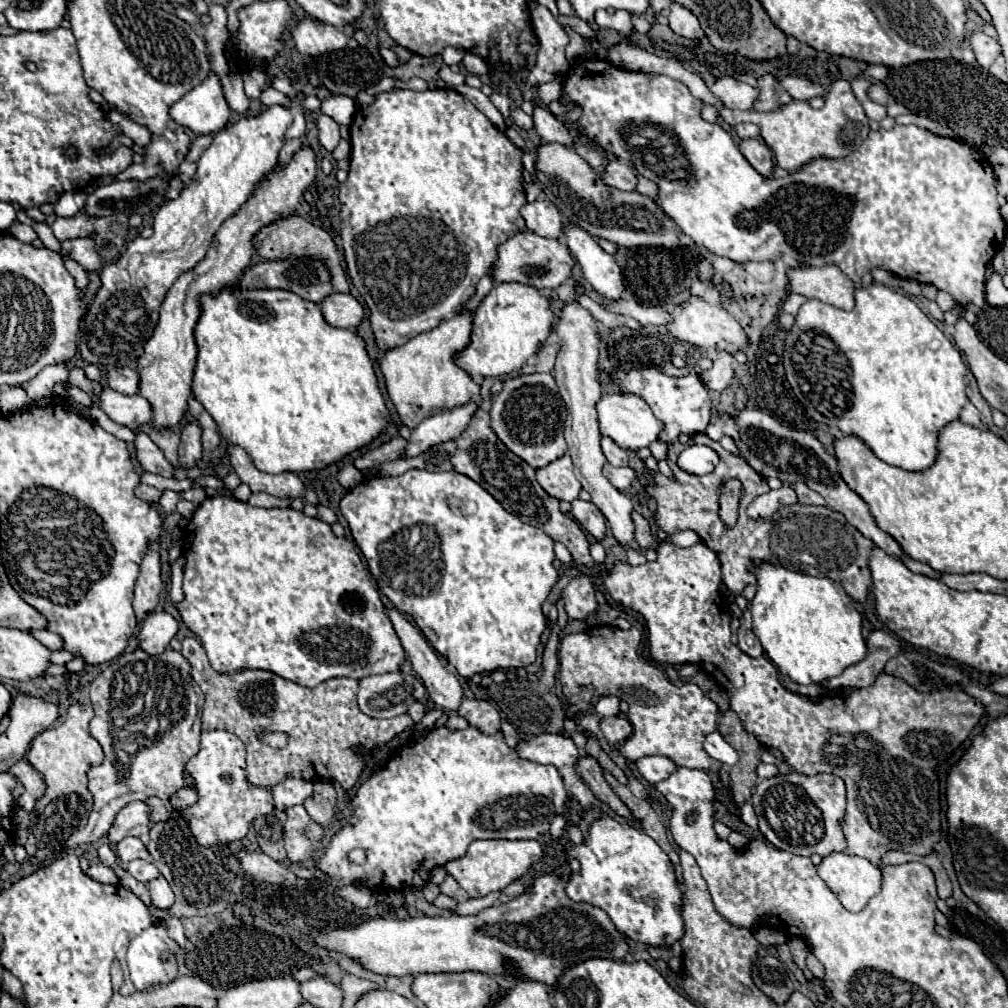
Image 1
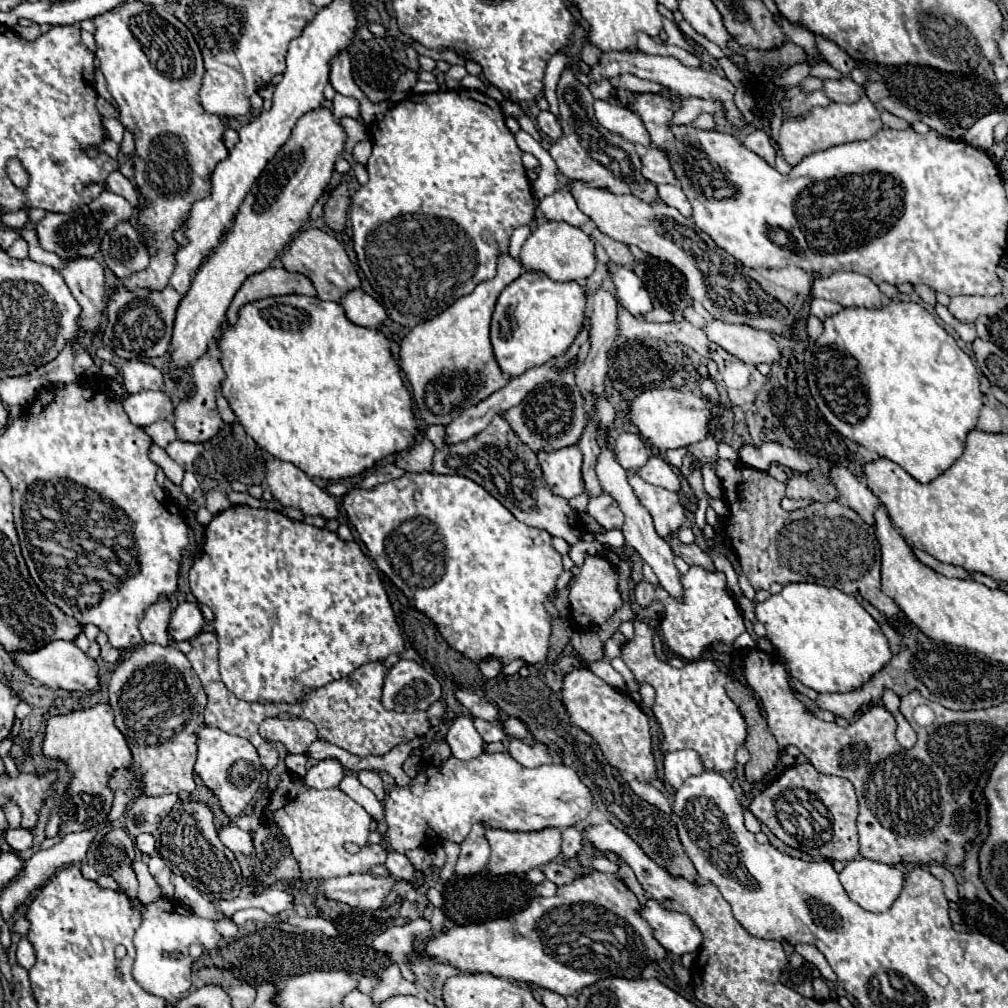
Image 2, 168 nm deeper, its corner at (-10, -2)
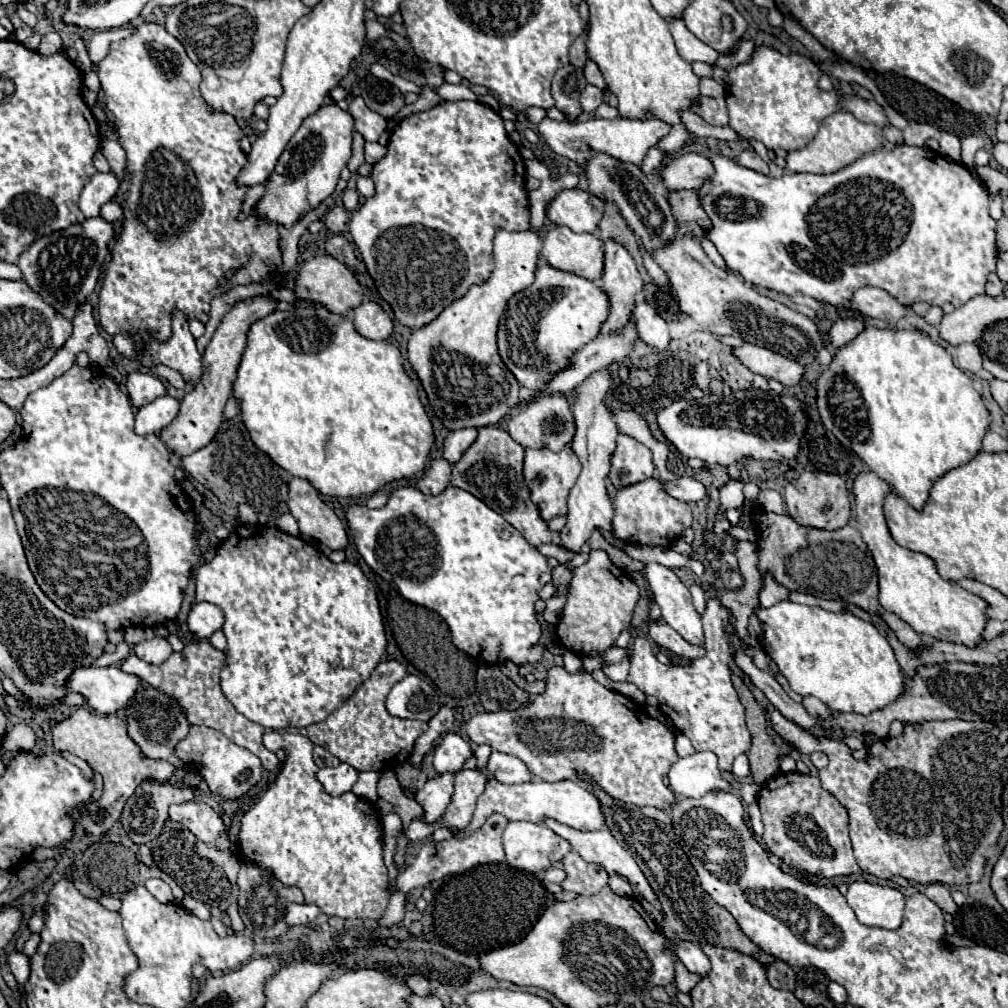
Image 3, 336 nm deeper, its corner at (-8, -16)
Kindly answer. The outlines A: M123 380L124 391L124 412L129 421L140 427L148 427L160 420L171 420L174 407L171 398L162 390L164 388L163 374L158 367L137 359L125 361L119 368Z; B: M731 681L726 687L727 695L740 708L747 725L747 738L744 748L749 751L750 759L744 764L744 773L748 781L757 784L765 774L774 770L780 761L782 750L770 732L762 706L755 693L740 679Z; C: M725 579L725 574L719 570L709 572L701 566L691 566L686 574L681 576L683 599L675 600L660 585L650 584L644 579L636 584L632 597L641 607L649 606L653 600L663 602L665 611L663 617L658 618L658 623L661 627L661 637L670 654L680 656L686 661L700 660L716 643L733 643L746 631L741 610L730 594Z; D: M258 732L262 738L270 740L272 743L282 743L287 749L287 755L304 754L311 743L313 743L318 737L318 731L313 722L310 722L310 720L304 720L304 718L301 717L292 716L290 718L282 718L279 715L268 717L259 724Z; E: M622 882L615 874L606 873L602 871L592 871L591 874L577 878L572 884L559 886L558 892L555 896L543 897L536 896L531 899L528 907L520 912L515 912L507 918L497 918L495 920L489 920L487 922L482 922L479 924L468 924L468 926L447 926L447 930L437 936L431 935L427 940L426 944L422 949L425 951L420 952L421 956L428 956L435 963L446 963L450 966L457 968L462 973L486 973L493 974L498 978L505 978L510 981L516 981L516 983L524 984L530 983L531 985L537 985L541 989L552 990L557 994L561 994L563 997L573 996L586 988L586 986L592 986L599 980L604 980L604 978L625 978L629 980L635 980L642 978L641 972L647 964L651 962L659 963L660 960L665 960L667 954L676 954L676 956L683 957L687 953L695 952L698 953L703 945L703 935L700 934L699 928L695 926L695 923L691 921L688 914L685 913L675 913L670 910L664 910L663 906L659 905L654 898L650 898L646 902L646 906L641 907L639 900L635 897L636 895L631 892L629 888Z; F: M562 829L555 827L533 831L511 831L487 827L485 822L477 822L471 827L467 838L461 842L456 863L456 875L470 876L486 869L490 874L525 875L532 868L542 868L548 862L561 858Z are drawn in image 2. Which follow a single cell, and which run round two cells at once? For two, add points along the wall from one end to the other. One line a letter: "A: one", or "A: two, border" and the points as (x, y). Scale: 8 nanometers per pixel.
A: two, border (161, 390), (147, 389), (126, 394)
B: one
C: one
D: one
E: two, border (642, 907), (639, 913), (652, 928), (654, 938), (668, 952)
F: two, border (488, 827), (485, 837), (490, 847), (490, 854), (485, 864), (486, 868)

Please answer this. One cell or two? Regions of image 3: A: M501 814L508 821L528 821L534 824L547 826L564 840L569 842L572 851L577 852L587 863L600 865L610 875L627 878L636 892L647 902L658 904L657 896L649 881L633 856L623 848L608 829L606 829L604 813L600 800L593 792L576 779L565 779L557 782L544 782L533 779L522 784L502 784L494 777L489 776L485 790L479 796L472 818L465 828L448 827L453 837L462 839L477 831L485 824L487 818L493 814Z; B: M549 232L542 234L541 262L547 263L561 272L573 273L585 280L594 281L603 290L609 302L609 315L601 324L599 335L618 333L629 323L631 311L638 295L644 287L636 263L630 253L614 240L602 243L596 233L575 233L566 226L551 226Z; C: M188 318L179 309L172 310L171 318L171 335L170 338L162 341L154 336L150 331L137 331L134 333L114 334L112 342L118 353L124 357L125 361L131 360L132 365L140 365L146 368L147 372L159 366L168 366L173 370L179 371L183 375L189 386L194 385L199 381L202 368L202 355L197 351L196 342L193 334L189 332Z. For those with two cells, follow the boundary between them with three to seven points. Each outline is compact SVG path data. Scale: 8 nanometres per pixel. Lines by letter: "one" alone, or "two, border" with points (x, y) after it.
A: two, border (543, 823), (547, 818), (551, 818), (584, 831), (605, 829)
B: two, border (602, 243), (603, 266), (600, 276), (595, 282)
C: one

